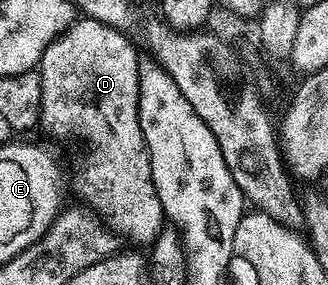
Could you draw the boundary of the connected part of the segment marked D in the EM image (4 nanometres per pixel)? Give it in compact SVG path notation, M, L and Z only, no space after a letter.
M80 18L46 49L38 65L42 82L40 124L46 131L69 140L74 151L84 152L84 161L72 176L72 188L80 199L77 201L95 212L117 237L125 236L132 244L150 246L165 231L166 217L154 190L146 138L138 122L140 56L124 34L121 29L111 28L108 24Z

